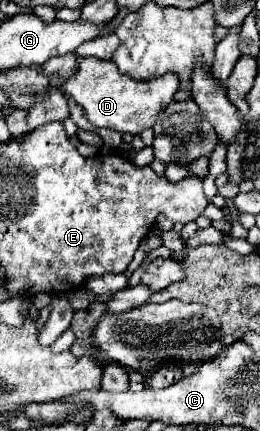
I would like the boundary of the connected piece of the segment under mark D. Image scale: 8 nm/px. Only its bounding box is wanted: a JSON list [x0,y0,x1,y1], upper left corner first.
[56,57,178,135]

